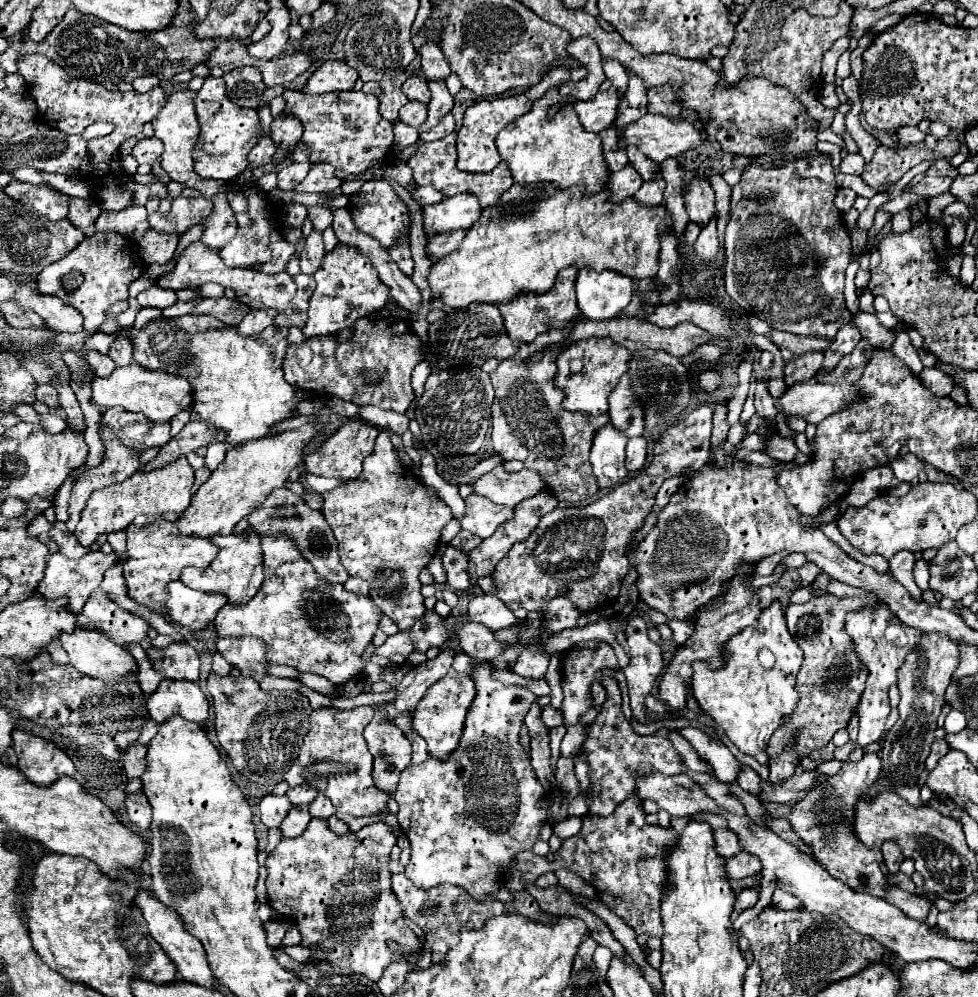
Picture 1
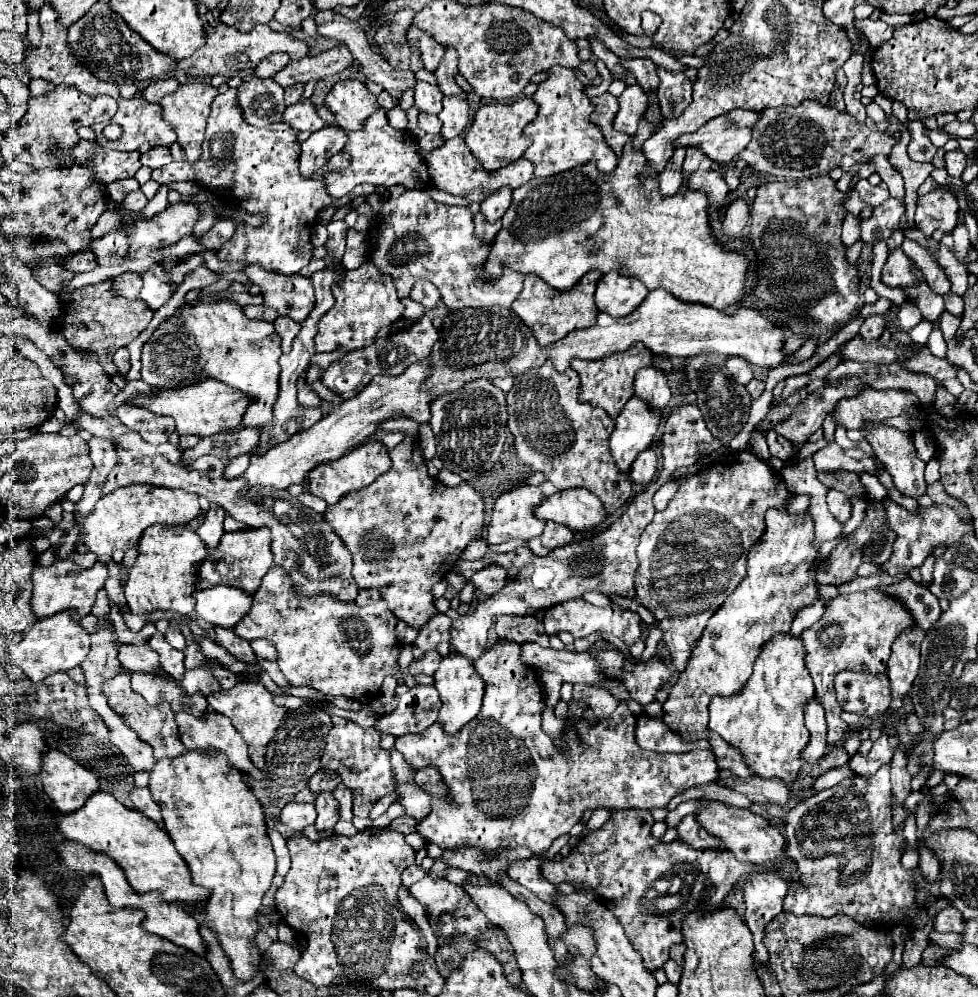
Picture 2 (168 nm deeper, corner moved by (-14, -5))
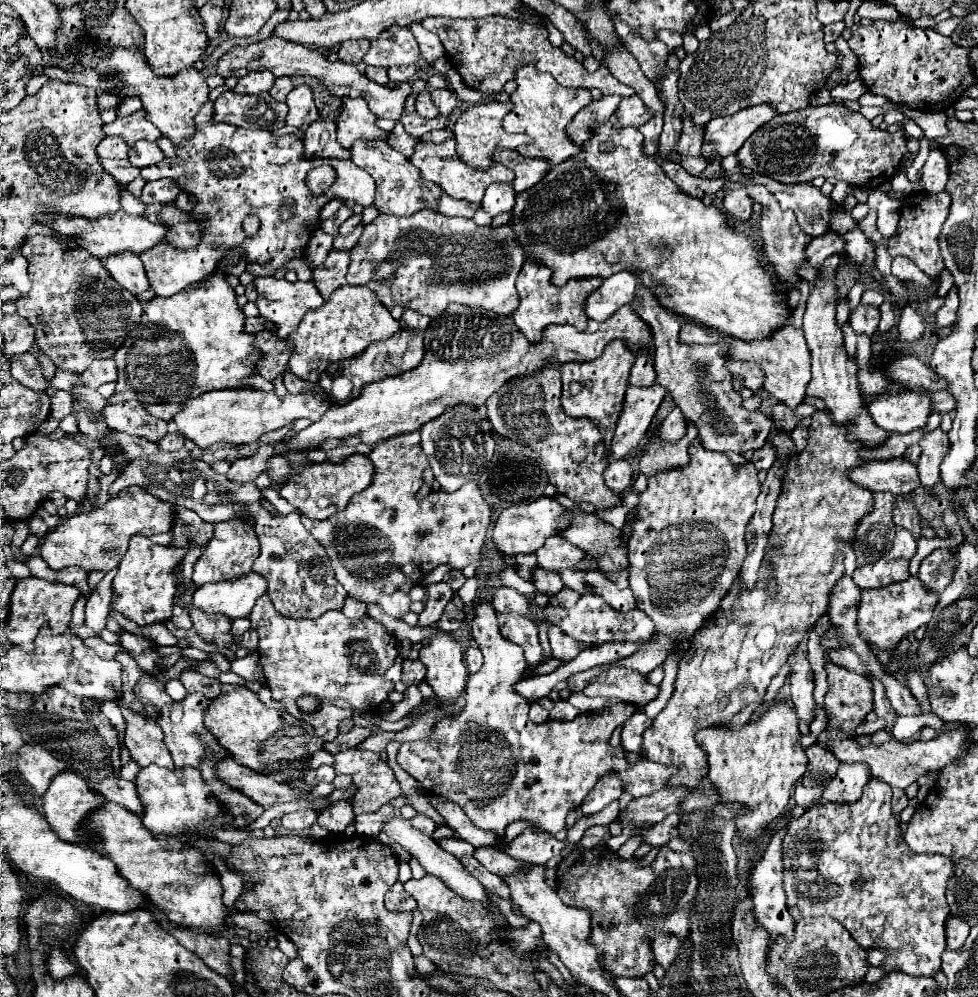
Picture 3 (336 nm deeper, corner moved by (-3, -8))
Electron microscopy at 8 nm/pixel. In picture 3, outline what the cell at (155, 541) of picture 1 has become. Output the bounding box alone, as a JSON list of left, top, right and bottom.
[112,534,188,626]

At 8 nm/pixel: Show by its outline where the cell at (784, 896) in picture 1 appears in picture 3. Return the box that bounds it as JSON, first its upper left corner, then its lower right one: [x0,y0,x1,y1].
[782,778,952,976]

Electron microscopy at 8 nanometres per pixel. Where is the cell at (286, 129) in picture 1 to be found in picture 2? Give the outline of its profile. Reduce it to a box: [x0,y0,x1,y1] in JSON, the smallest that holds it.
[283,99,325,131]

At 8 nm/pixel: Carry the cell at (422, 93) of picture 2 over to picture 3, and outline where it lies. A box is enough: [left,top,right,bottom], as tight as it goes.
[416,90,438,118]

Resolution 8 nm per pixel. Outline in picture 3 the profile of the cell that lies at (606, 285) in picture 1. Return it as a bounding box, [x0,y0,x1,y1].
[584,270,638,322]

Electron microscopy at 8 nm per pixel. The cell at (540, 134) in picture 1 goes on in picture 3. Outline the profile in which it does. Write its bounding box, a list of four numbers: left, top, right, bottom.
[502,64,592,166]

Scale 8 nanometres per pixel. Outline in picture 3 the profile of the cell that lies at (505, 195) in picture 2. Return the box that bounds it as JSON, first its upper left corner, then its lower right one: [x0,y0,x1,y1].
[482,184,514,216]

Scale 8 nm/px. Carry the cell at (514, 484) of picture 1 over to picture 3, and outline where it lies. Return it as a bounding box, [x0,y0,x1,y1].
[560,508,628,570]

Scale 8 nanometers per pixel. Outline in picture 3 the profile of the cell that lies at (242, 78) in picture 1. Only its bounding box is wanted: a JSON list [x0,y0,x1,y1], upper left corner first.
[214,90,288,130]

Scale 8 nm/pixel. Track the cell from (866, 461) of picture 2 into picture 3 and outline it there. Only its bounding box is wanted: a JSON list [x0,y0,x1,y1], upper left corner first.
[848,458,920,494]

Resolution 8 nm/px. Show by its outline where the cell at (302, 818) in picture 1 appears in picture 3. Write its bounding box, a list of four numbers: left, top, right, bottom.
[318,800,354,834]

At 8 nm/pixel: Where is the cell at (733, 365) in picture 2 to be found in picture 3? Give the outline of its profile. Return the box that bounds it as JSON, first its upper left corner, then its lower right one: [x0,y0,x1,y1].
[726,360,764,392]

